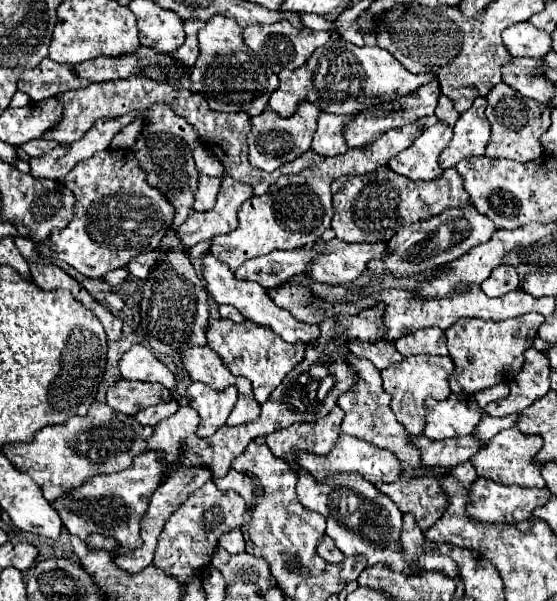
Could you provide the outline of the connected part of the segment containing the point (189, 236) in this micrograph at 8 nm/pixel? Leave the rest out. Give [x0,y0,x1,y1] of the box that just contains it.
[178,176,252,246]

